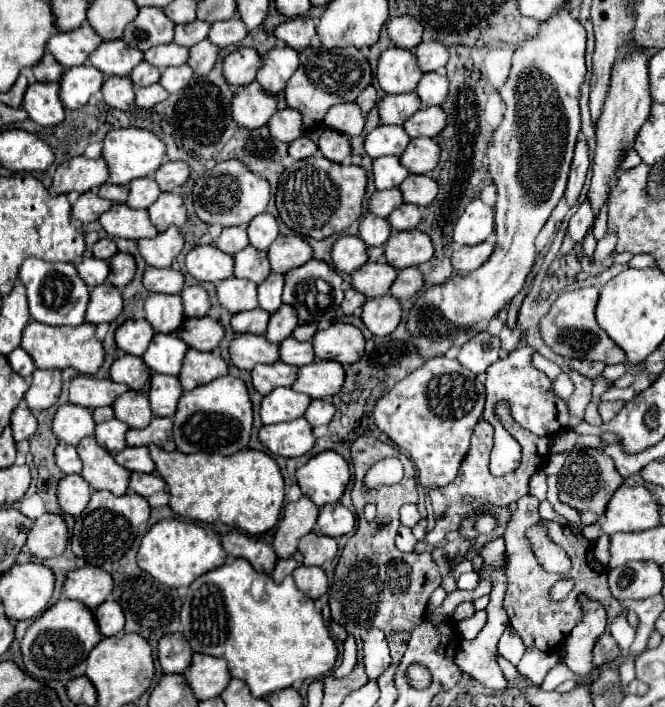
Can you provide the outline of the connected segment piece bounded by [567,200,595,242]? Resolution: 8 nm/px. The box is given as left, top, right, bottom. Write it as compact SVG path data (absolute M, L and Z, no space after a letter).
M585 200L585 202L579 206L579 210L571 216L569 228L567 228L567 236L571 236L573 242L581 242L581 240L585 238L589 226L593 224L593 218L595 218L595 214L593 214L589 202Z

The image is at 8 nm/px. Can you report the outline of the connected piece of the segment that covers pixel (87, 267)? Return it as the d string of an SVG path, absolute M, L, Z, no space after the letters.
M83 258L77 264L77 272L81 276L81 280L85 280L85 284L89 288L95 288L99 284L103 284L109 276L109 262L107 260L99 260L99 258Z

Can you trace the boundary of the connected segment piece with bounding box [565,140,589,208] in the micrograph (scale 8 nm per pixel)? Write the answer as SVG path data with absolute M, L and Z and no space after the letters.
M579 140L577 146L575 146L575 158L573 158L573 164L571 164L569 184L567 184L567 192L565 192L565 200L567 200L569 208L577 204L577 198L581 194L581 188L583 188L583 182L585 182L585 176L587 176L587 170L589 170L587 144L583 140Z

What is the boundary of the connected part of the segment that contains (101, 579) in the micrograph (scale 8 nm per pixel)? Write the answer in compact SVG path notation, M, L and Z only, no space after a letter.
M83 566L69 572L63 586L63 596L79 600L87 608L95 610L97 606L101 606L101 602L109 598L111 590L113 590L111 574L107 574L103 568Z

